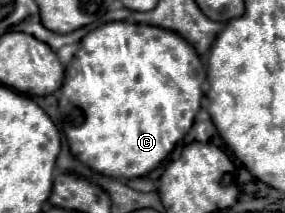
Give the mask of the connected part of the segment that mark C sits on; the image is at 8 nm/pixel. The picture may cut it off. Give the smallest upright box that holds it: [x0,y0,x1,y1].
[59,22,205,180]

